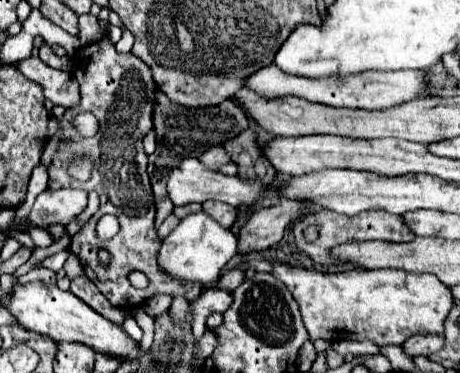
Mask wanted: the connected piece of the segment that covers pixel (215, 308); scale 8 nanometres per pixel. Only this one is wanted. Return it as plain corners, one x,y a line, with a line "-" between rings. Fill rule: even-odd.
206,289
192,306
192,333
197,343
204,334
204,325
210,313
224,313
232,303
230,291
226,289

